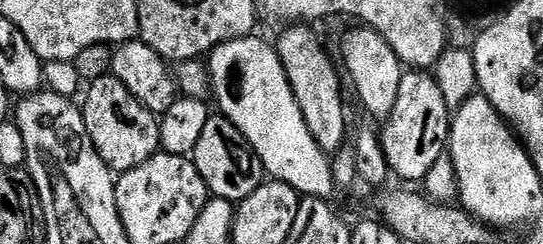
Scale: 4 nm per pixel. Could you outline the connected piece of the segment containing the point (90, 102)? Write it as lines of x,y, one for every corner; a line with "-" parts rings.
108,74
90,81
86,88
87,97
81,100
85,130
97,154
112,173
122,174
133,170
160,151
160,117
150,112
137,98
133,98
133,94
121,86
119,79

